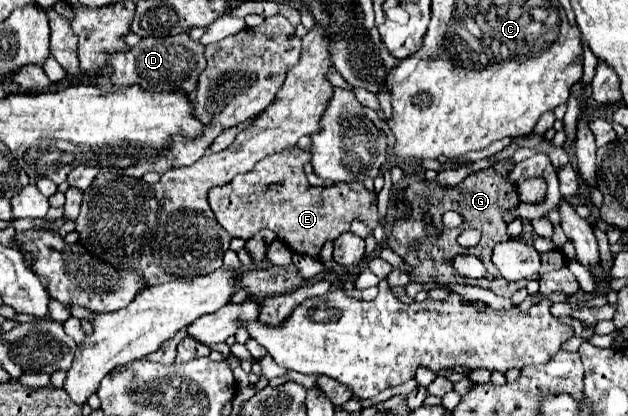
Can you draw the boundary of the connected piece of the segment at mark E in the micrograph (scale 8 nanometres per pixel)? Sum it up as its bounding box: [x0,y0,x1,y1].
[208,146,386,258]

